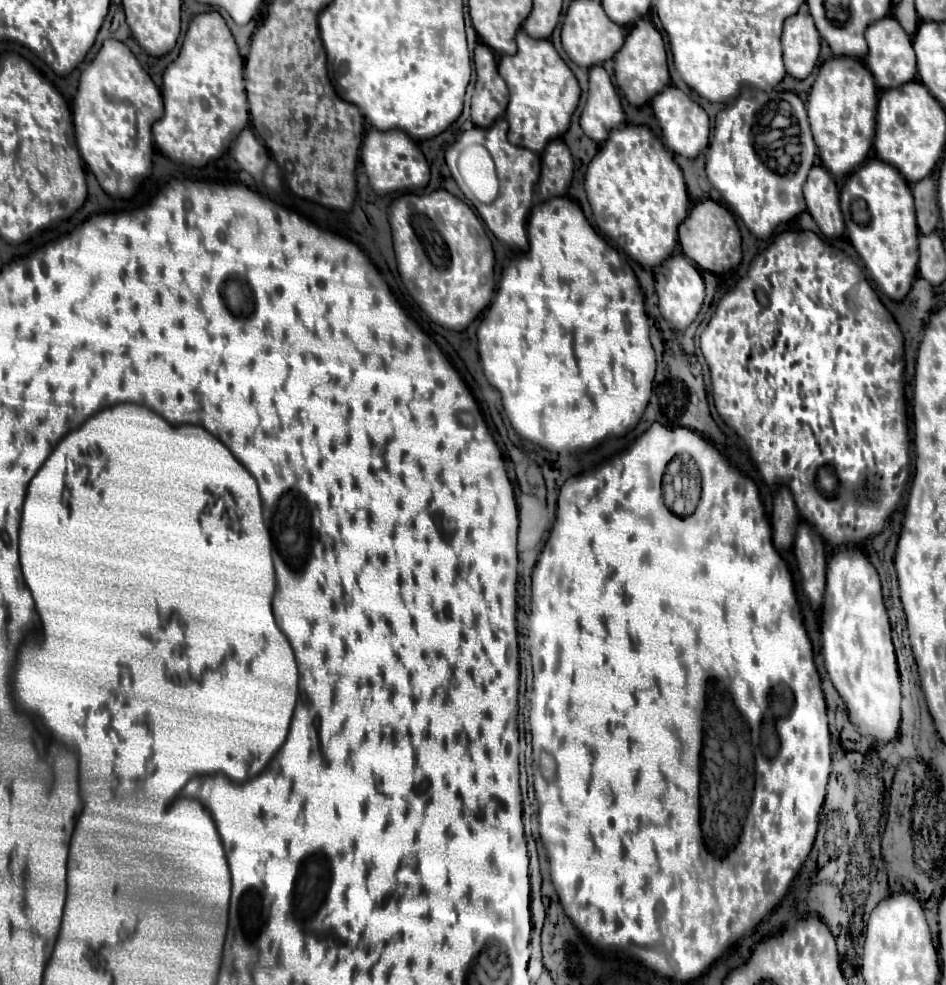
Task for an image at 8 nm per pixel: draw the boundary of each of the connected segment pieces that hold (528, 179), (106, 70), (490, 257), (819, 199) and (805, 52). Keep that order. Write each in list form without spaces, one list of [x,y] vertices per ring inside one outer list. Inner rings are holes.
[[[504,118],[496,120],[490,128],[472,128],[468,132],[464,132],[460,136],[458,142],[454,142],[450,148],[446,148],[444,152],[444,160],[452,172],[452,178],[456,180],[456,184],[460,186],[460,190],[464,192],[464,196],[476,206],[478,214],[482,216],[482,220],[486,222],[486,226],[490,228],[490,232],[504,244],[508,244],[510,248],[518,250],[518,252],[528,252],[528,234],[526,234],[526,224],[528,224],[528,214],[532,208],[532,194],[534,194],[534,186],[538,182],[540,176],[540,156],[530,152],[528,148],[522,146],[512,146],[508,142],[508,122]],[[472,144],[482,144],[488,148],[488,152],[492,154],[494,162],[496,162],[496,170],[498,170],[498,180],[500,180],[500,194],[496,198],[494,204],[480,204],[472,192],[468,192],[466,184],[460,180],[458,168],[456,168],[456,160],[458,154]]]
[[[114,38],[106,40],[98,50],[98,54],[94,56],[94,60],[80,74],[72,114],[80,156],[110,198],[132,198],[142,186],[142,182],[150,176],[154,156],[152,120],[160,120],[160,112],[164,112],[162,94],[148,76],[148,72],[140,66],[136,56],[122,42]]]
[[[436,190],[432,194],[408,194],[394,200],[390,206],[390,226],[398,272],[412,300],[434,324],[454,332],[466,330],[468,324],[472,324],[484,308],[488,308],[494,294],[494,250],[476,214],[450,192]]]
[[[814,166],[804,184],[806,208],[826,238],[838,238],[844,234],[844,218],[840,212],[838,186],[830,172],[822,166]]]
[[[806,4],[800,6],[798,14],[790,16],[784,22],[782,48],[786,74],[796,80],[808,78],[820,54],[820,34],[814,26],[814,20]]]

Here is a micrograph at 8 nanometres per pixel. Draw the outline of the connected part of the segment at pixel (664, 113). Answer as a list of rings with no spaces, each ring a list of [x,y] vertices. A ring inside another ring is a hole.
[[[676,86],[664,88],[660,94],[654,96],[652,110],[662,130],[662,142],[670,152],[680,154],[684,158],[696,158],[702,150],[708,148],[708,136],[710,136],[708,114],[704,112],[704,108],[692,102],[682,90],[678,90]]]

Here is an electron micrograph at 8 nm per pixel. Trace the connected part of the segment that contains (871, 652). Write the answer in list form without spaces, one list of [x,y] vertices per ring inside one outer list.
[[[840,548],[828,560],[828,584],[820,614],[820,634],[828,676],[846,704],[850,722],[862,736],[872,738],[874,746],[892,742],[900,726],[900,676],[880,578],[860,550]]]

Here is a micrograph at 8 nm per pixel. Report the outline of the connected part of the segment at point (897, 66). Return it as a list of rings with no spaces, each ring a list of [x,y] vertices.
[[[884,18],[872,24],[866,30],[866,42],[868,42],[868,56],[866,66],[872,72],[876,86],[880,90],[898,88],[900,84],[906,84],[908,80],[916,80],[916,56],[912,48],[910,36],[900,28],[900,24],[894,18]]]

